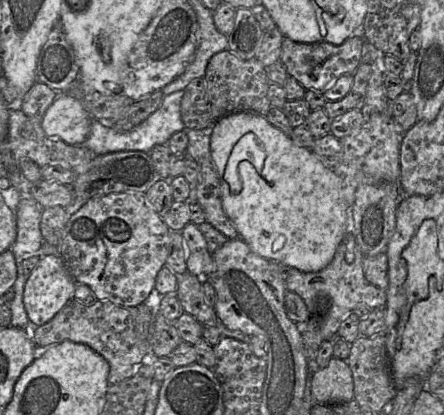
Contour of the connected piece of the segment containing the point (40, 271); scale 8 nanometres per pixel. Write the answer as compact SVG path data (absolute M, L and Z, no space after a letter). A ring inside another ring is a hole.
M59 254L40 258L26 281L23 294L29 329L50 321L74 298L75 286Z

